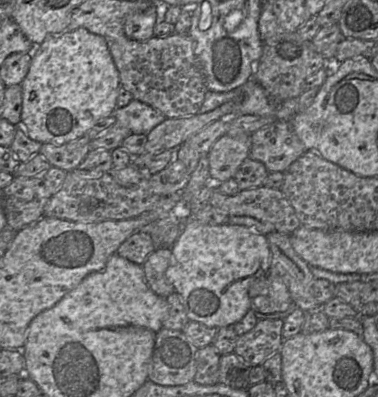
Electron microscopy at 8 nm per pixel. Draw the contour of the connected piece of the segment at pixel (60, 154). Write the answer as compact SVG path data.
M84 135L62 145L42 143L39 150L52 166L72 171L86 158L90 152L90 139Z

